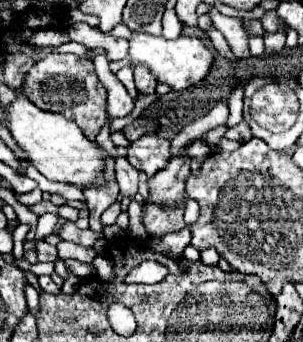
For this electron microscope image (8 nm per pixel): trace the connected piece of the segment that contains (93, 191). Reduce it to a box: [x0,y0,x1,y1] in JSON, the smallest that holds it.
[81,146,119,234]

